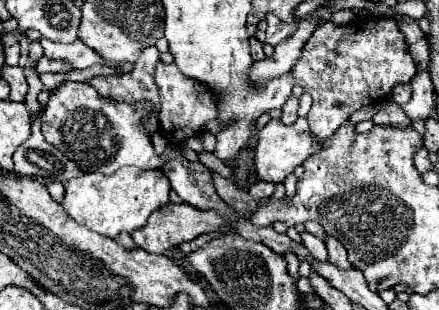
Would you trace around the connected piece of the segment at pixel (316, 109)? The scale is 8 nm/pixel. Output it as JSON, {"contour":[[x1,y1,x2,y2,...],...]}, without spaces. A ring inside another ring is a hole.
{"contour":[[374,17,372,21,354,21,344,27,332,21,322,23,306,41,304,53,300,53,300,61,292,65,290,75,296,85,312,95,314,103,306,119,312,133,326,139,360,107,388,97,400,83,410,83,416,71,406,37,398,25,388,17]]}

